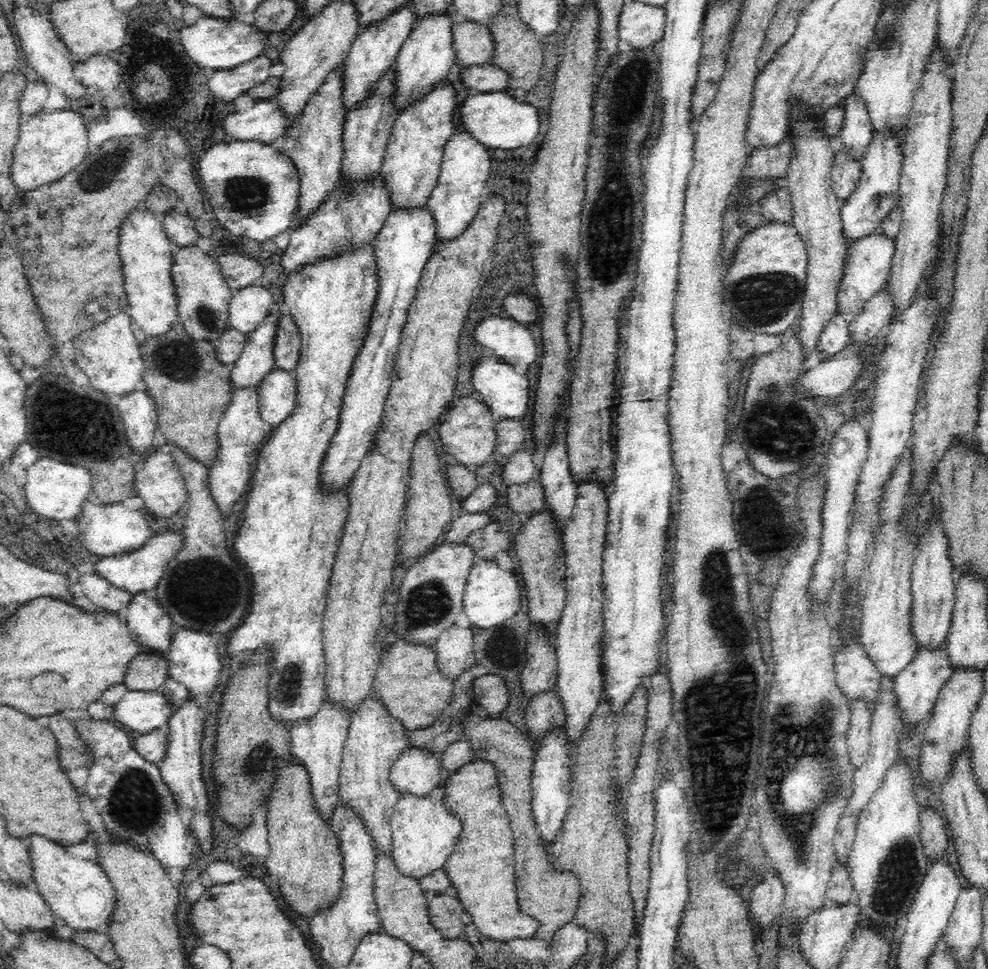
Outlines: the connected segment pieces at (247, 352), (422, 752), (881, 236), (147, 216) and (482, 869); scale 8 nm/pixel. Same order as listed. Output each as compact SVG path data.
M275 305L273 312L253 332L247 335L247 342L240 358L232 364L233 388L258 385L276 368L273 350L280 329L282 306Z
M410 745L394 762L391 770L392 785L401 793L408 791L410 794L424 795L438 787L440 784L440 769L442 769L443 752L432 751L428 747L414 747Z
M879 230L868 236L860 236L848 248L847 264L842 286L840 286L839 314L859 315L864 309L864 304L885 286L891 274L896 245L895 238L890 238L883 232L884 230Z
M146 209L135 210L122 226L122 236L119 238L119 254L124 260L124 279L128 306L131 307L131 317L146 333L147 337L164 336L175 326L178 316L178 297L176 286L172 279L172 266L175 262L174 250L196 244L200 235L194 229L191 216L178 211L172 211L158 218Z
M472 761L453 772L445 781L445 798L448 808L451 808L462 820L463 829L454 846L452 854L443 866L445 873L452 881L452 889L461 900L465 912L472 916L472 925L484 936L490 936L494 940L512 940L513 938L532 938L539 927L539 922L530 914L526 914L519 908L516 893L515 876L515 840L511 823L504 809L502 793L496 773L496 767L489 761Z

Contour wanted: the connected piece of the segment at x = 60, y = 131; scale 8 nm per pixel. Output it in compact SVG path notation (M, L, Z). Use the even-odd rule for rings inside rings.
M44 80L29 81L20 101L21 125L13 152L11 180L18 191L36 190L38 186L54 182L74 170L88 152L86 118L71 109L56 109L42 114L42 106L48 98L48 86Z

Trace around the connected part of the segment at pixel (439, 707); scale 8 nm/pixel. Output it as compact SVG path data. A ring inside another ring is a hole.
M398 640L390 646L373 680L379 698L386 702L387 709L399 718L408 731L427 729L432 726L452 700L454 678L443 674L439 667L438 654L431 643Z

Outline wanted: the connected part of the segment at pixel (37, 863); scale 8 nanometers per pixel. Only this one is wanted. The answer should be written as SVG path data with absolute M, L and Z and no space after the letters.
M32 836L29 841L34 889L44 897L55 916L81 931L109 928L118 906L118 893L103 866L96 861L74 858L66 847L46 837Z

